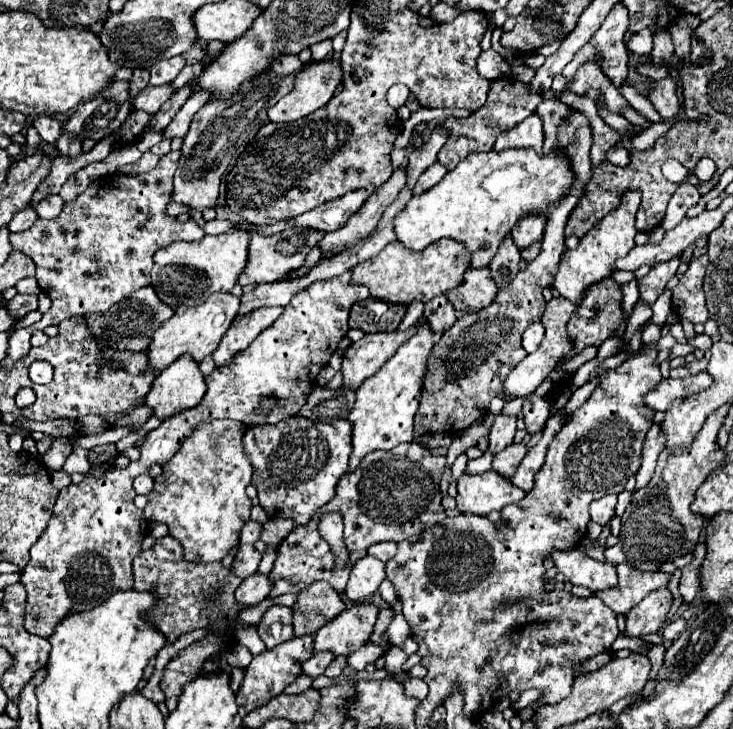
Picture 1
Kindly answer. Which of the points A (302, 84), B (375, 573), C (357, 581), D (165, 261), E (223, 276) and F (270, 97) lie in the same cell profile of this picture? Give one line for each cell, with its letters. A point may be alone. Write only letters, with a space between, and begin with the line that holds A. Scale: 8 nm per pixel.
A
B C
D E
F

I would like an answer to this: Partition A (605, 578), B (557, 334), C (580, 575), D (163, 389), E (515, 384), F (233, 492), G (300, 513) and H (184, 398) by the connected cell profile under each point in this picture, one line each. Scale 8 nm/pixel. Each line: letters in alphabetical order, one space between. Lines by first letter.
A C
B E
D H
F
G

